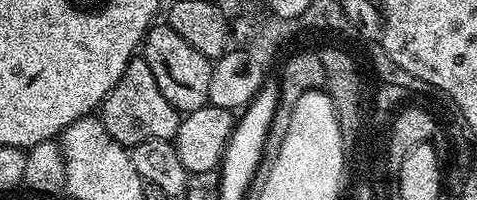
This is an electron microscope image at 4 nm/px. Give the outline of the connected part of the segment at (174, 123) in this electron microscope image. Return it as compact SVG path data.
M134 58L106 96L99 109L99 118L115 142L132 146L152 140L176 141L183 116L175 106L171 106L171 102L167 102L167 98L163 98L163 90L159 90L159 82L155 82L151 66L147 66L144 58Z

